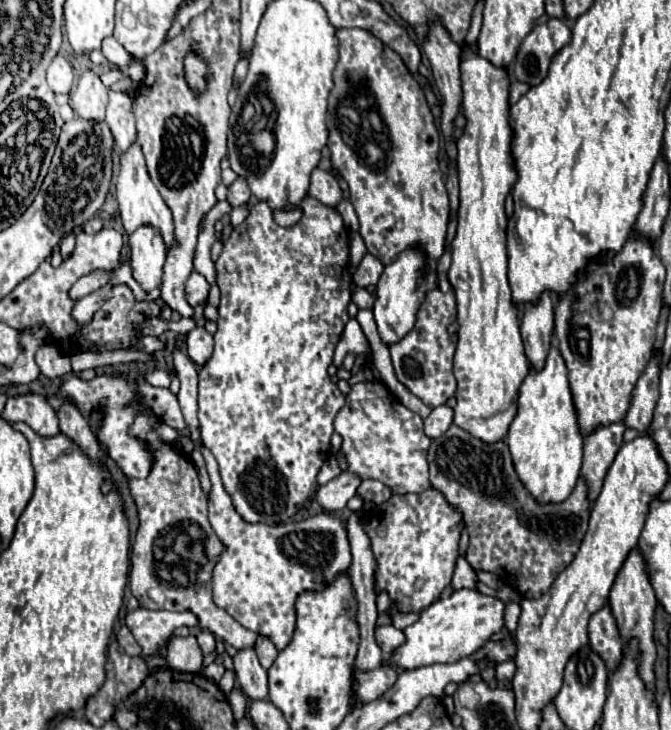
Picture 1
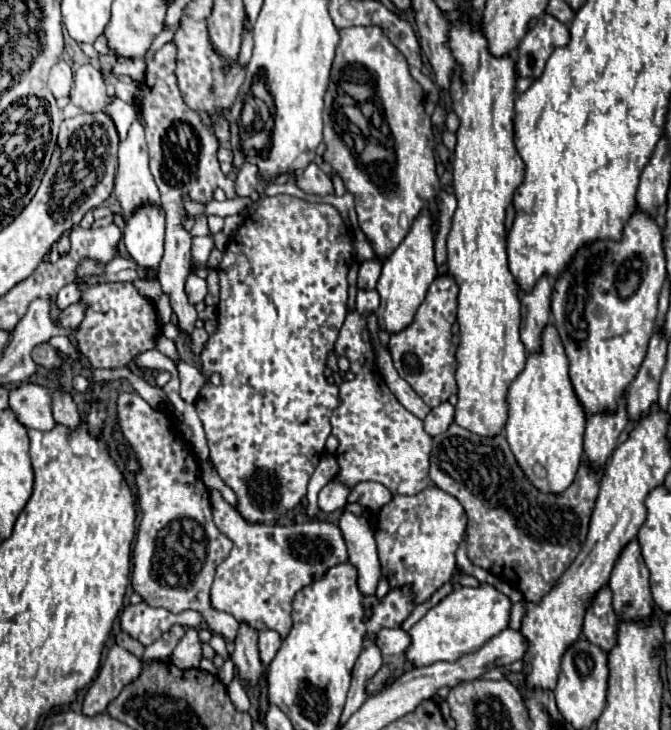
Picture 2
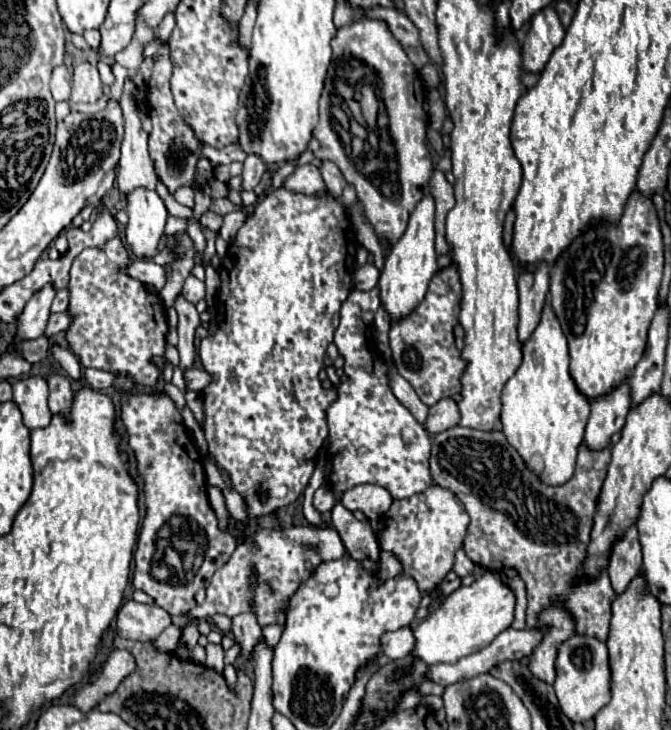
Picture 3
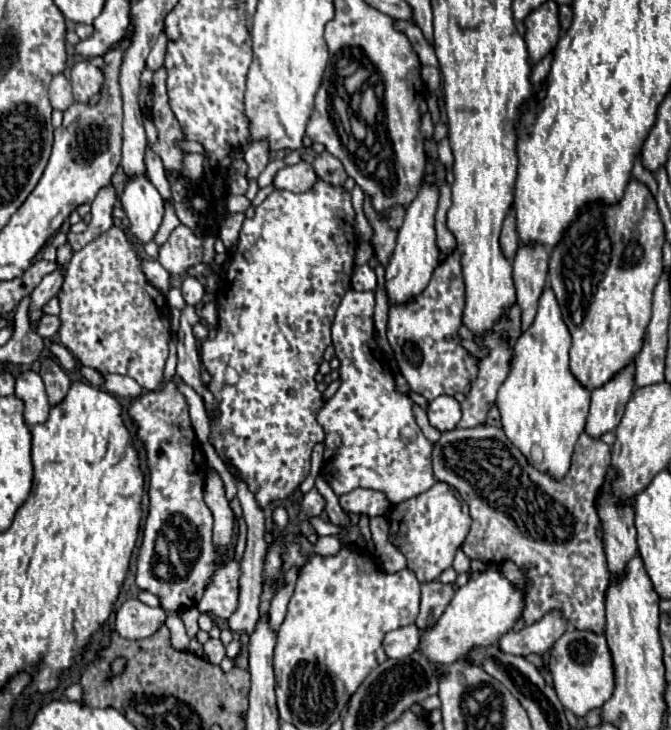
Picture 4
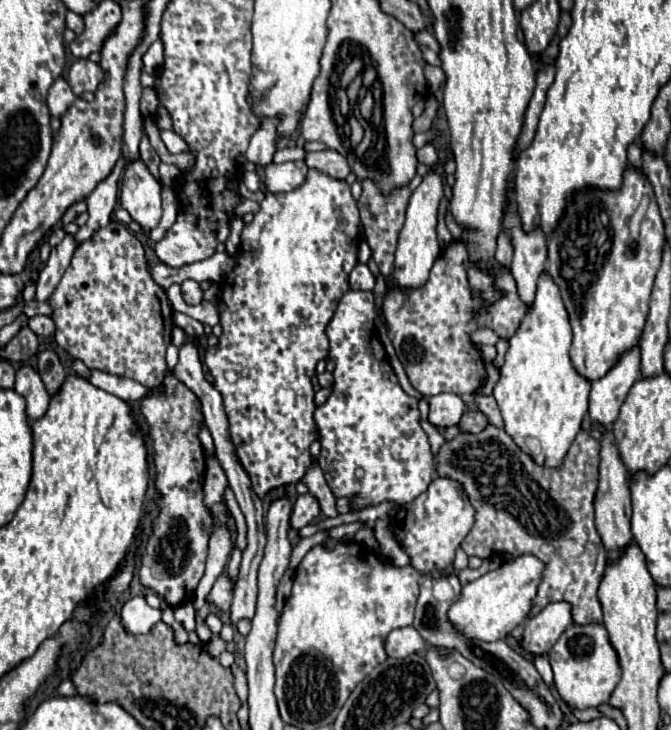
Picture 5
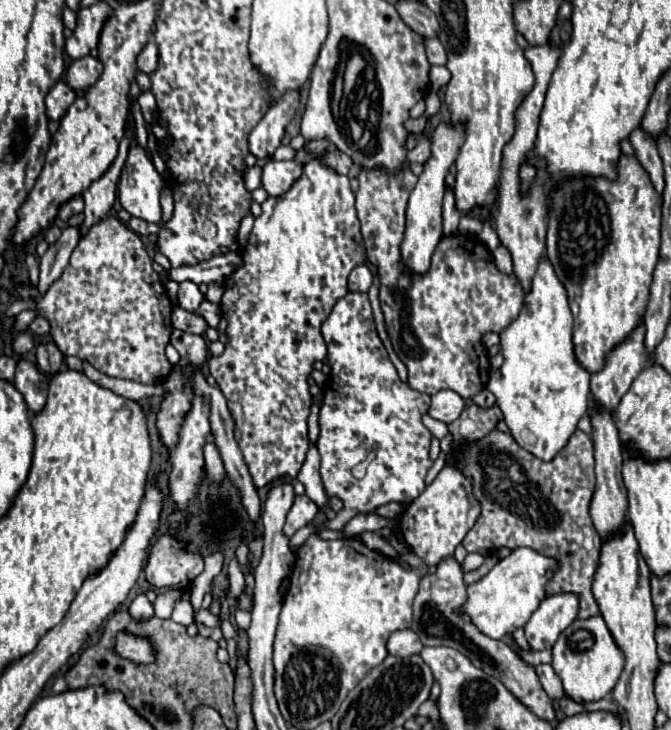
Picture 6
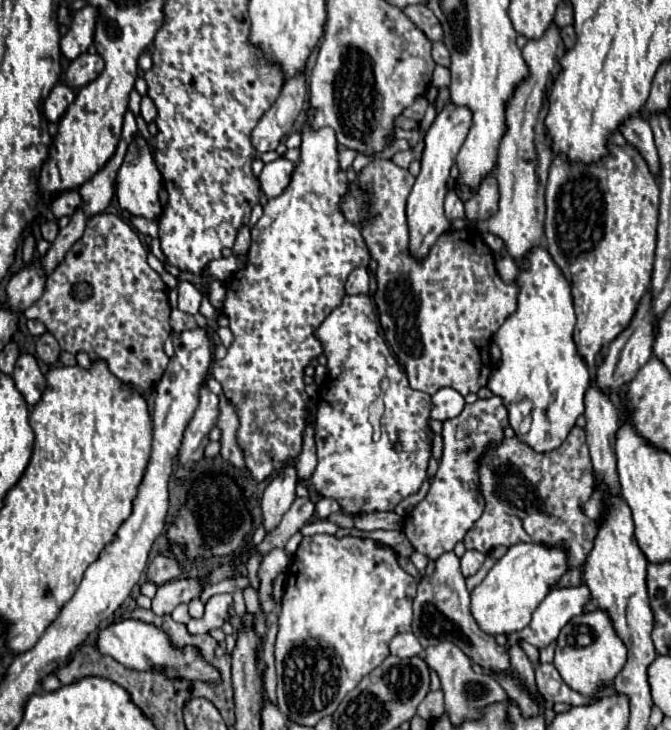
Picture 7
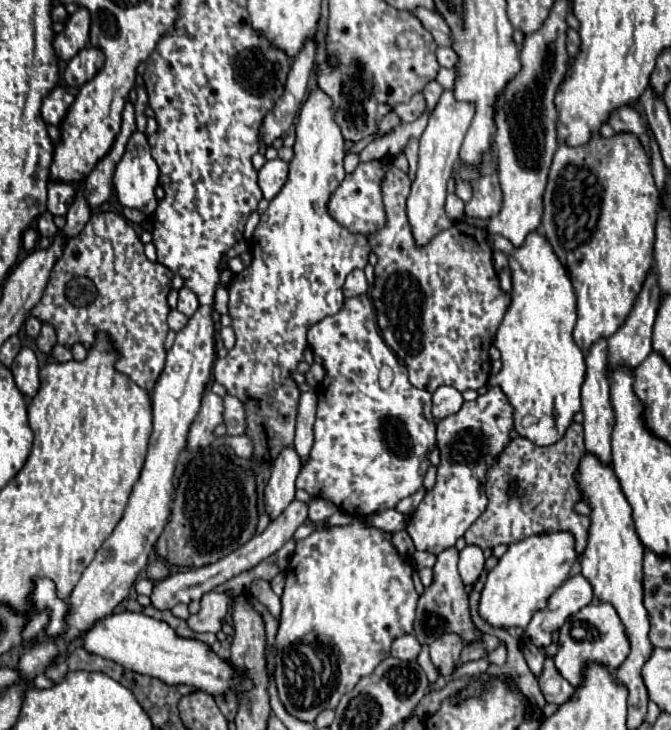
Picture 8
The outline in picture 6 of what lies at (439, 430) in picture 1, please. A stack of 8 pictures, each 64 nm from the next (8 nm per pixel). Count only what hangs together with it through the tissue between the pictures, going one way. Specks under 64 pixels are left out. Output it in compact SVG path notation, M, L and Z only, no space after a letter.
M440 390L432 396L432 404L428 408L428 414L434 420L440 420L444 424L452 424L460 418L462 410L466 408L466 402L462 396L458 396L454 390Z

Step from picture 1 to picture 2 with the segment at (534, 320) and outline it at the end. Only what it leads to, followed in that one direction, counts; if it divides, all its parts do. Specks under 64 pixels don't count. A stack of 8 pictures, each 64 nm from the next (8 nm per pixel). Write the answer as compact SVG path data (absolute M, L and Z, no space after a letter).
M542 278L530 294L520 296L522 304L522 326L520 340L524 342L528 352L540 352L540 332L544 332L544 324L550 324L550 298L552 298L552 282Z

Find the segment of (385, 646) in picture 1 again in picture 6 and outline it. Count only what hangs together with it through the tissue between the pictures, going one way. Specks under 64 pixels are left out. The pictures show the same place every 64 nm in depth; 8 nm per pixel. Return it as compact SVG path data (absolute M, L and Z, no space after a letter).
M410 628L406 630L396 630L390 638L388 638L388 652L392 656L398 658L408 658L412 654L420 654L422 652L422 642L416 636L416 632L412 632Z

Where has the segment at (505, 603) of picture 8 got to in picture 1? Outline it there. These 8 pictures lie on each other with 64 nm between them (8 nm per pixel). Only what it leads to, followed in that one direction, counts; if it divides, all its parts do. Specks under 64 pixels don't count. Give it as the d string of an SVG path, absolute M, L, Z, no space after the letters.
M454 590L448 596L438 598L430 604L420 618L404 628L406 642L392 652L386 660L388 666L398 666L400 670L416 670L430 664L452 664L472 652L480 650L492 634L504 626L504 602L492 596L484 596L476 590Z

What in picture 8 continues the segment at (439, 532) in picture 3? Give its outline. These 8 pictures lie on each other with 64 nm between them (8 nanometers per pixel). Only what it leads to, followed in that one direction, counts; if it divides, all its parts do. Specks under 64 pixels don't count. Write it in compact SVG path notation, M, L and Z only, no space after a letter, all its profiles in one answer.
M488 386L488 392L478 396L474 402L464 402L460 412L438 422L440 466L436 484L412 512L410 524L406 528L416 550L436 556L444 548L452 548L456 540L462 538L474 520L486 510L488 500L484 494L484 476L504 446L510 442L510 430L512 406L504 392L492 386Z

